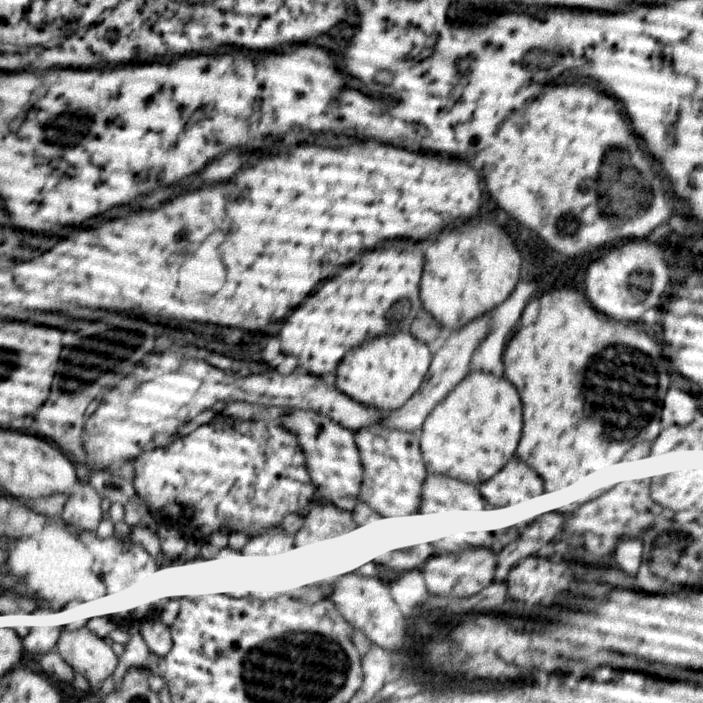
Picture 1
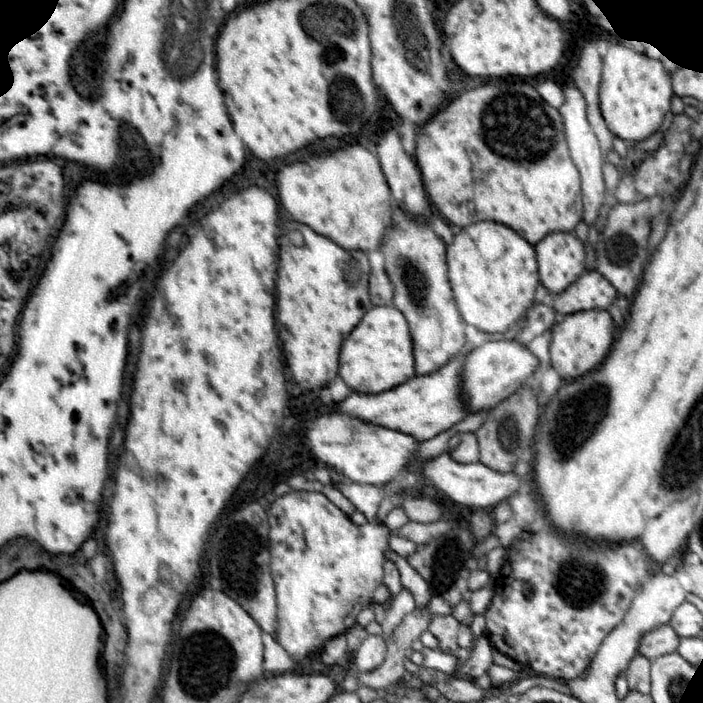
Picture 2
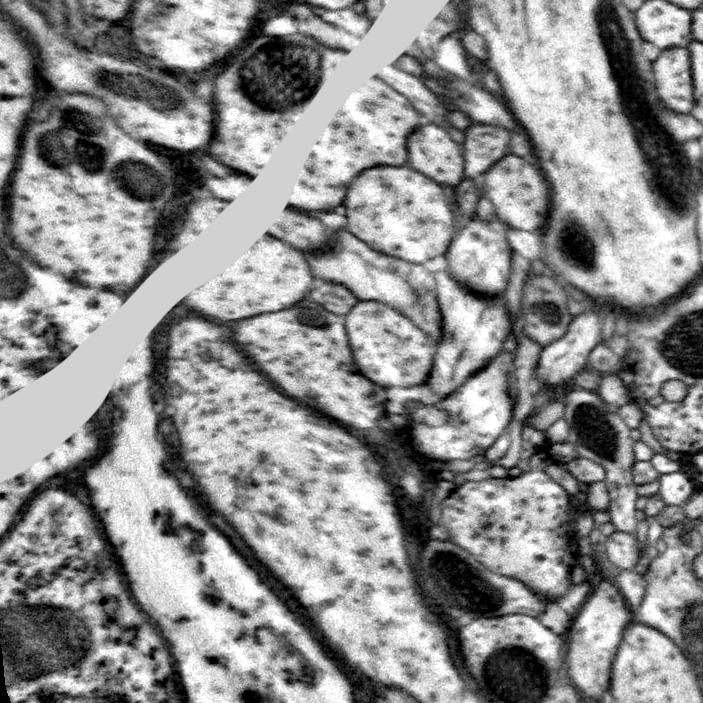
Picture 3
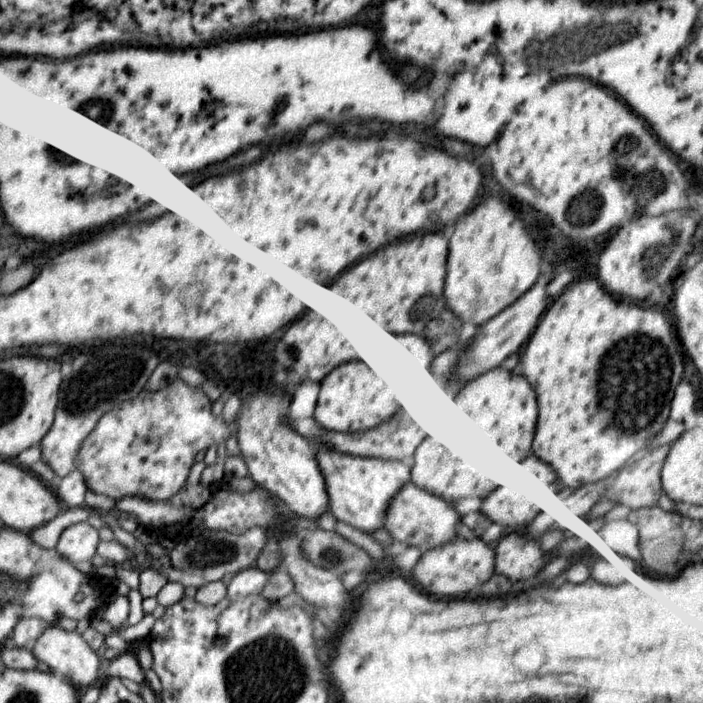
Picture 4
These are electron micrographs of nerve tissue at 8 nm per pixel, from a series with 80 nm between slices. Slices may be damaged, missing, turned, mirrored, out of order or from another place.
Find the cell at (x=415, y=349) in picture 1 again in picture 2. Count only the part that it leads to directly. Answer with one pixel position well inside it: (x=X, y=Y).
(x=377, y=356)

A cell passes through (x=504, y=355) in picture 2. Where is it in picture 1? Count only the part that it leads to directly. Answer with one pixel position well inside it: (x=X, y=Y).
(x=451, y=505)

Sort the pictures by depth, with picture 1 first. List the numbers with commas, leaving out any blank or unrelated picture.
1, 4, 3, 2

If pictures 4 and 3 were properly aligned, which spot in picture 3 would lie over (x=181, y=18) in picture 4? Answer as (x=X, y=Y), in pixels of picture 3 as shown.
(x=140, y=655)

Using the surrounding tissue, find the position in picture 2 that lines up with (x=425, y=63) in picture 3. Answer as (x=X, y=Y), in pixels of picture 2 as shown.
(x=622, y=200)

